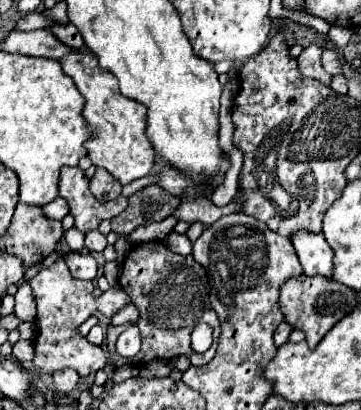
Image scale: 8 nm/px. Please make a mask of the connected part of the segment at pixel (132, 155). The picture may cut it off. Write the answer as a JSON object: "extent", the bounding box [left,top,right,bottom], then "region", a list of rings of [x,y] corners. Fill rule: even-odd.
{"extent":[59,51,155,185],"region":[[[71,51],[65,57],[59,59],[63,71],[75,81],[77,89],[85,97],[83,107],[83,119],[87,123],[87,129],[91,129],[89,141],[85,141],[85,149],[93,165],[107,169],[115,179],[121,181],[121,185],[131,183],[133,179],[145,177],[155,161],[155,151],[151,149],[151,143],[145,135],[145,113],[147,109],[121,95],[117,77],[97,65],[97,57],[89,51]]]}

